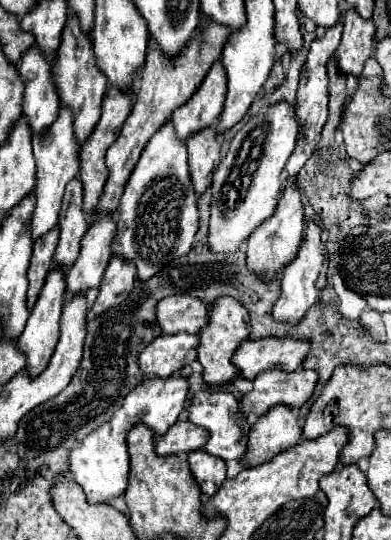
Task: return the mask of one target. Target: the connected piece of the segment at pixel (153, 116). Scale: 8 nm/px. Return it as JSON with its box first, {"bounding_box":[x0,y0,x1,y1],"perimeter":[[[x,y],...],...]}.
{"bounding_box":[95,25,231,213],"perimeter":[[[211,25],[211,29],[207,29],[207,37],[199,37],[199,33],[191,39],[191,45],[187,45],[187,49],[183,51],[183,57],[179,57],[179,61],[175,61],[175,65],[163,65],[163,57],[159,57],[159,49],[155,49],[155,45],[149,45],[147,49],[147,61],[143,67],[143,73],[137,81],[137,91],[135,91],[135,105],[131,115],[127,117],[119,139],[113,143],[113,147],[107,151],[105,163],[109,169],[109,179],[105,183],[103,195],[99,199],[99,205],[95,207],[95,213],[115,213],[119,207],[119,199],[123,195],[123,189],[141,157],[141,151],[145,149],[145,145],[149,143],[149,139],[169,121],[171,113],[185,105],[193,93],[199,89],[199,85],[203,83],[203,79],[207,77],[209,69],[213,67],[215,61],[221,59],[223,53],[223,45],[227,41],[231,33],[227,33],[227,29],[219,29],[219,25]]]}

